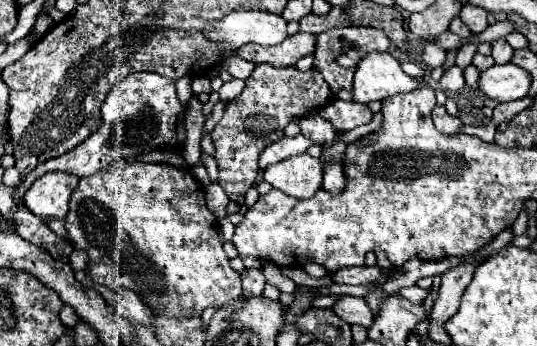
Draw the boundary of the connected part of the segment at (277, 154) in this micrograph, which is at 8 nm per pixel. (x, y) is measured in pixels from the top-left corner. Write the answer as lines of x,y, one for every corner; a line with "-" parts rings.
298,135
298,137
294,137
294,139
284,137
284,139
268,145
268,147
260,153
260,157
258,157
258,167
260,167
260,169
266,169
268,165
274,165
274,163
284,161
284,159
294,157
294,155
300,155
300,153
304,153
310,145
312,145
312,143
310,143
308,139
304,139
304,135

